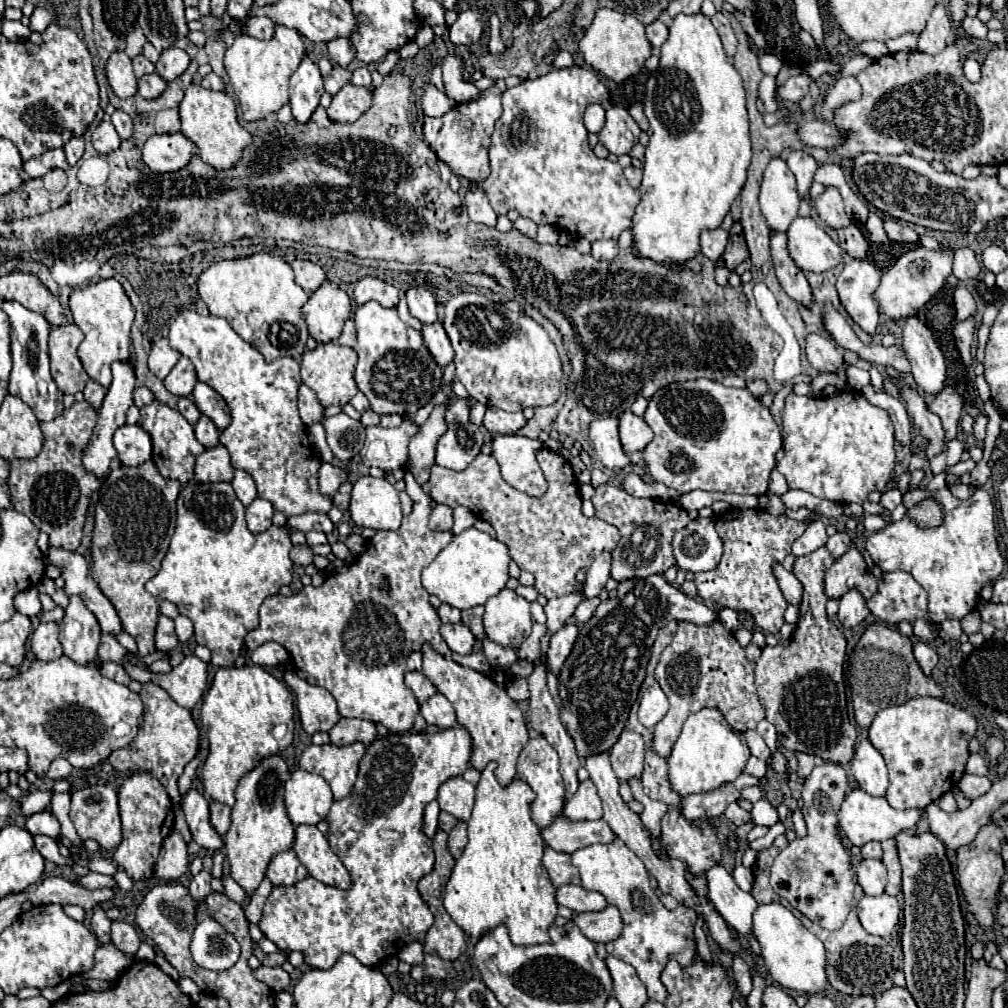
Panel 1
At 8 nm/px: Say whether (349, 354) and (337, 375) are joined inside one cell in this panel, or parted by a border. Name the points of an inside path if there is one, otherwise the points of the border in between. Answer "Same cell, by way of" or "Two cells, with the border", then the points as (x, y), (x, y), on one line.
Same cell, by way of (335, 363)

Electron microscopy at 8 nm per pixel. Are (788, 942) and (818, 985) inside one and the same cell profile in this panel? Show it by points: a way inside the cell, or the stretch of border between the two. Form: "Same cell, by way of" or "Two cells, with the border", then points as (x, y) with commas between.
Same cell, by way of (809, 969)

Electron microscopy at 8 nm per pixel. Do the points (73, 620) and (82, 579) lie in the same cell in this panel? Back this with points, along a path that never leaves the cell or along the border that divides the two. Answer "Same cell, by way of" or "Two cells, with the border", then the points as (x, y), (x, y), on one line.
Two cells, with the border (70, 597), (80, 597), (84, 605), (94, 613), (94, 617), (98, 620), (103, 634)

